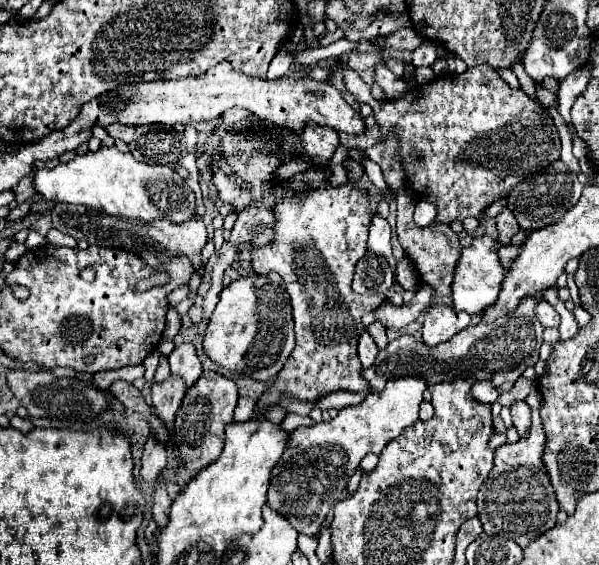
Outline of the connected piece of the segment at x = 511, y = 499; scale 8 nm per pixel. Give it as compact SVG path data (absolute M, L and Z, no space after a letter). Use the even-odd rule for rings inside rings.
M532 410L532 428L528 438L518 440L516 444L504 444L496 450L494 468L488 474L488 480L478 490L478 518L484 530L504 530L506 536L512 532L512 540L526 548L538 538L538 534L548 532L556 524L558 502L554 490L548 482L546 468L542 466L544 450L544 430L540 424L540 414Z

